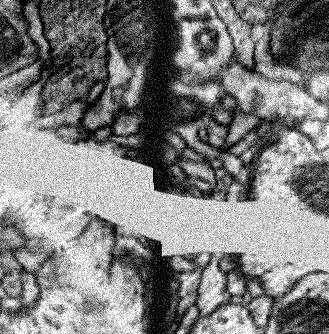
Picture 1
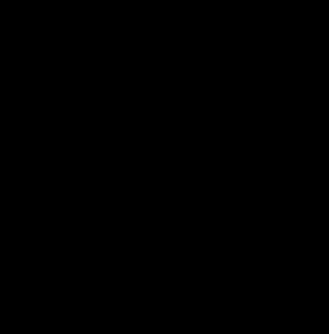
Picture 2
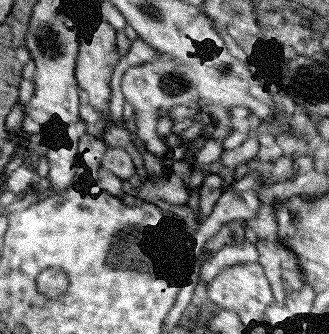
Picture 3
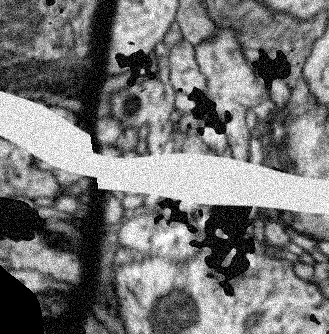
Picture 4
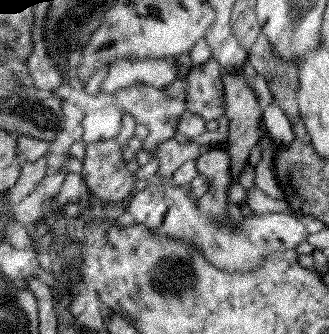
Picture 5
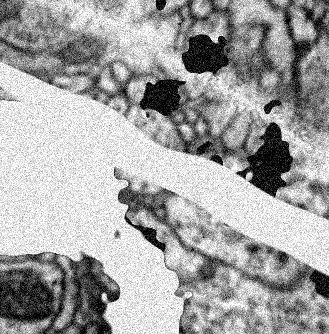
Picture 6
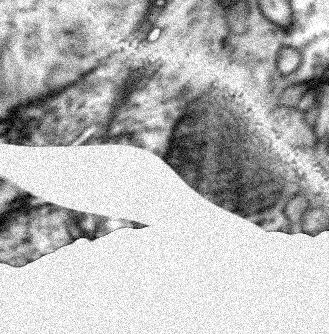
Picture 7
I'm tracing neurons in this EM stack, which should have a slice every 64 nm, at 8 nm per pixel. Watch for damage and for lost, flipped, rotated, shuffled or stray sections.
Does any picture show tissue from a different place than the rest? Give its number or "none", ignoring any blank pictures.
7

